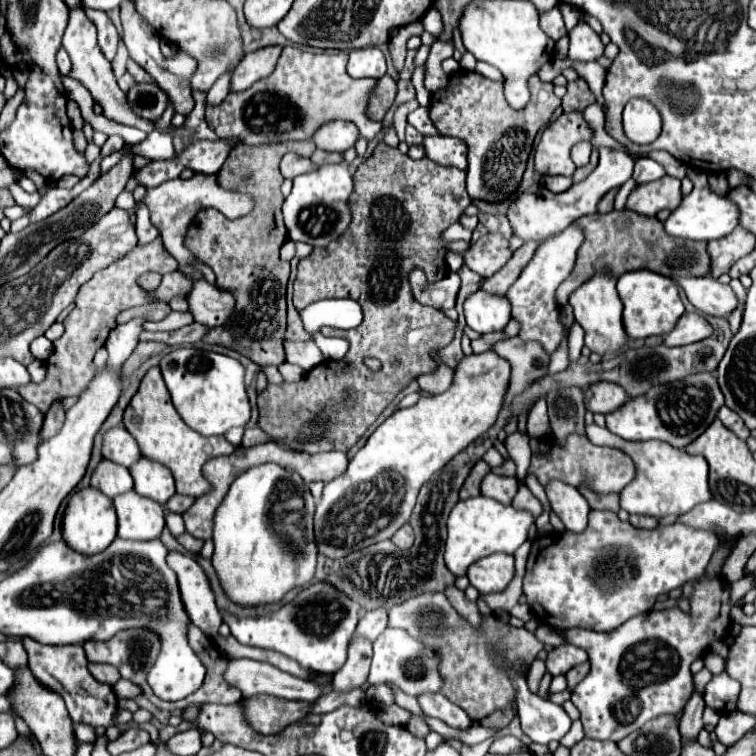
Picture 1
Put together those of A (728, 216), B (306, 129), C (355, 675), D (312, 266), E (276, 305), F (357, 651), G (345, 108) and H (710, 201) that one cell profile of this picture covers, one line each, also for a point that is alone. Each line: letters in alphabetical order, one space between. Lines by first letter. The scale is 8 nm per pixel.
A H
B G
C F
D
E

